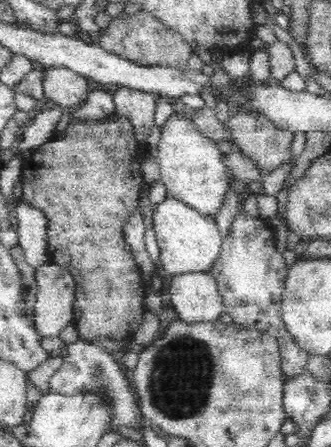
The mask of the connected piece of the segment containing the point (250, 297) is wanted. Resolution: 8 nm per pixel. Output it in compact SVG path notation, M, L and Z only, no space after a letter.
M239 194L237 212L227 228L222 240L219 258L211 264L210 273L215 277L223 310L228 312L236 323L259 329L272 334L278 340L284 376L291 376L300 371L309 354L296 345L294 339L284 328L280 315L280 292L287 262L281 252L277 251L277 231L273 222L266 218L253 216L245 210L245 198Z

